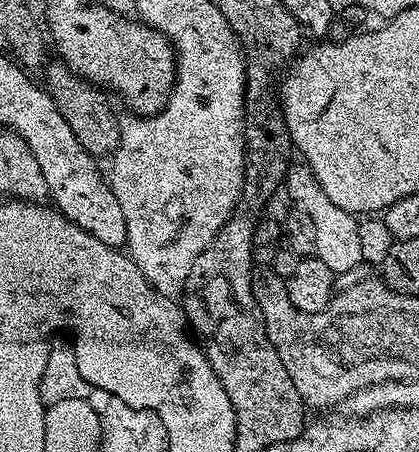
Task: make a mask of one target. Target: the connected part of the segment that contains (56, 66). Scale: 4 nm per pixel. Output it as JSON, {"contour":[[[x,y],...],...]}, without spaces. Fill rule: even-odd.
{"contour":[[[55,59],[46,66],[47,81],[45,88],[47,93],[57,103],[57,111],[69,123],[73,135],[77,135],[77,143],[89,151],[89,155],[96,159],[107,159],[114,154],[115,148],[119,145],[119,123],[120,118],[115,117],[111,105],[107,102],[108,94],[99,86],[86,81],[84,77],[78,77],[68,65]],[[104,157],[104,158],[103,158]]]}

